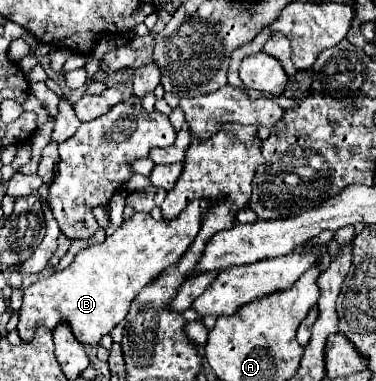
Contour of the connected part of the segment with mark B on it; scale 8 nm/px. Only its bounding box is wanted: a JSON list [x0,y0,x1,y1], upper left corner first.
[17,200,213,344]

